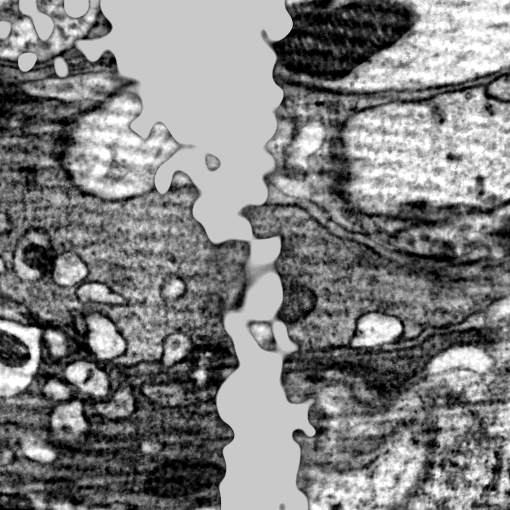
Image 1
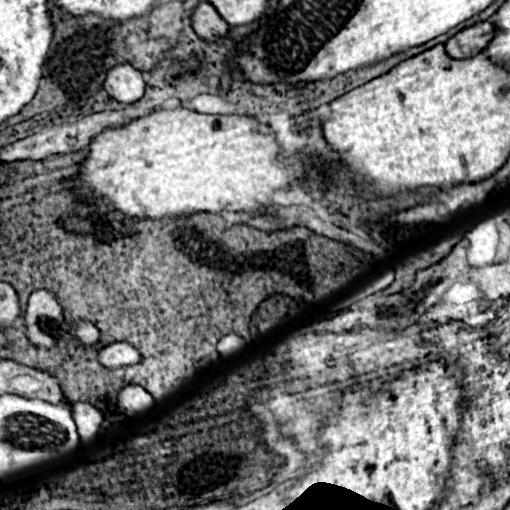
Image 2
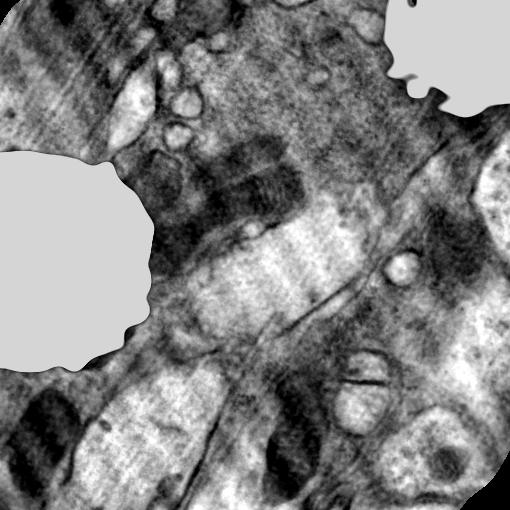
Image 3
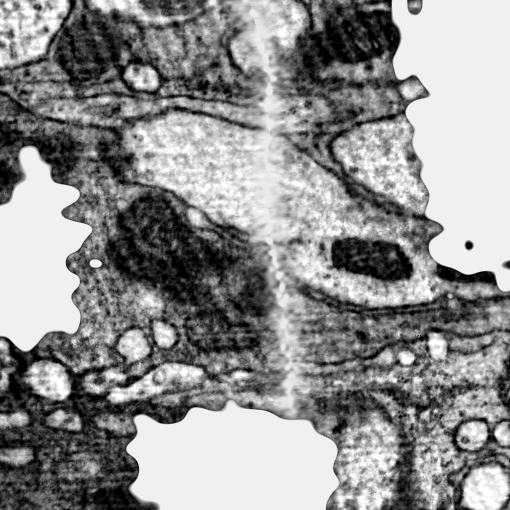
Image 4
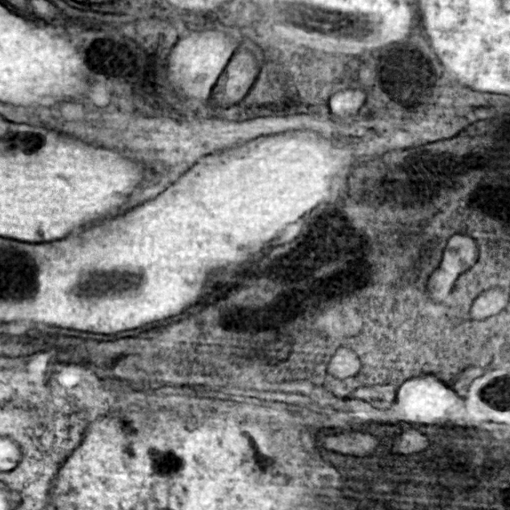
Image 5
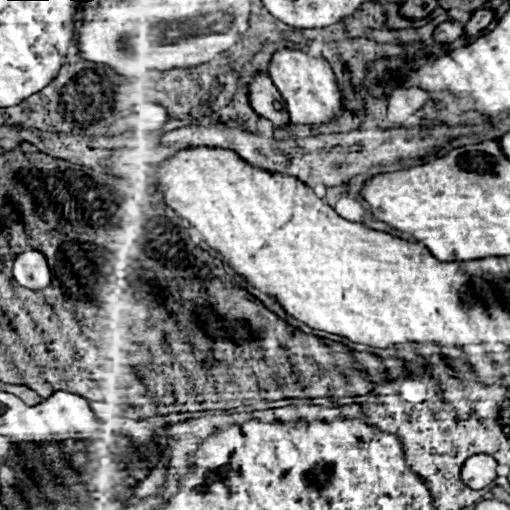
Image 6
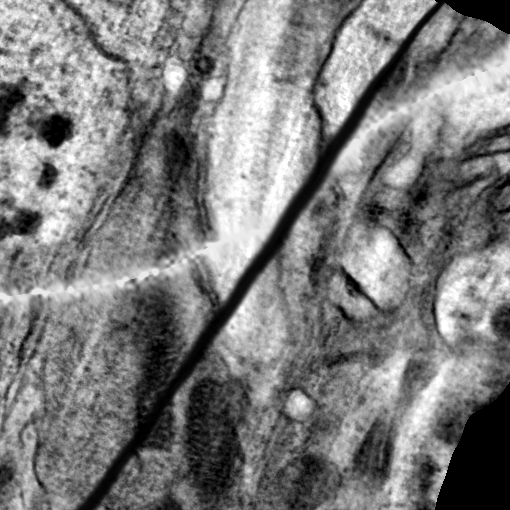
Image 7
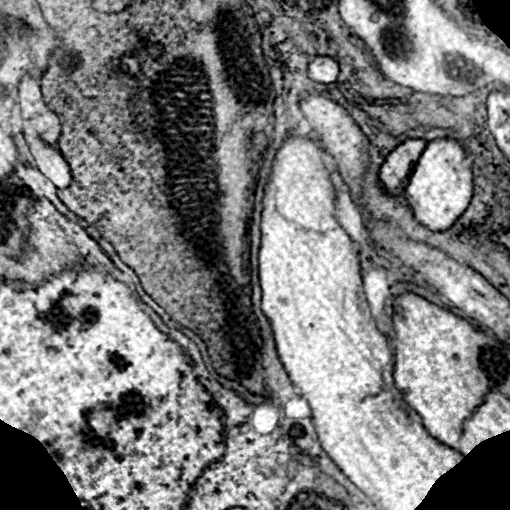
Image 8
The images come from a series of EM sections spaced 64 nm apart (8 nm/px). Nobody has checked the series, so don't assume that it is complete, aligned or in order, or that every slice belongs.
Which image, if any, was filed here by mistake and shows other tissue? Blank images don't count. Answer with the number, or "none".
none

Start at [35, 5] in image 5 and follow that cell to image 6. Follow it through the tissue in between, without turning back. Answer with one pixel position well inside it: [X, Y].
[447, 33]

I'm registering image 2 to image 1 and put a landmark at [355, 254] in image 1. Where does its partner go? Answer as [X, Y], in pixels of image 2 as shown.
[356, 256]

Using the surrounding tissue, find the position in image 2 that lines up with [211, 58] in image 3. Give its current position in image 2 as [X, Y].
[155, 390]

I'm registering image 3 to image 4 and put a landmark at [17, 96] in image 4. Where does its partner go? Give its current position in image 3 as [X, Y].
[456, 154]

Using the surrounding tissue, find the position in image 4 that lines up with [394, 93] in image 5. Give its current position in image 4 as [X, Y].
[94, 73]

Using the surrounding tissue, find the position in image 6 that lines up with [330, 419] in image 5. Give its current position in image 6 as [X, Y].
[155, 427]

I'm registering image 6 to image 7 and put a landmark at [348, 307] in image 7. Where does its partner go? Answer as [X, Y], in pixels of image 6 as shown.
[263, 110]

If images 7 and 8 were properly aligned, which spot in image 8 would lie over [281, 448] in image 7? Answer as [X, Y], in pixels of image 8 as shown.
[302, 27]

